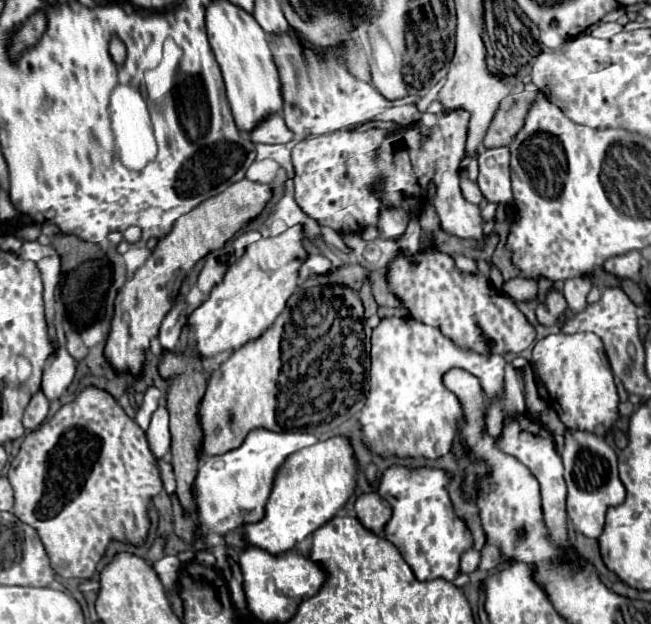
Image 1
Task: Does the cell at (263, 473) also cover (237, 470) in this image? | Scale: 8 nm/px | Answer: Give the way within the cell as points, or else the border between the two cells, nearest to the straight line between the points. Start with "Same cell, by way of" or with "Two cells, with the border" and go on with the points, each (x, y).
Same cell, by way of (249, 464)

